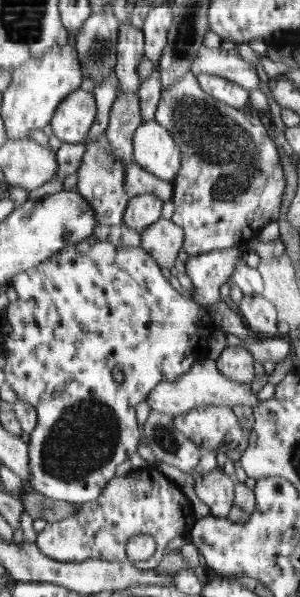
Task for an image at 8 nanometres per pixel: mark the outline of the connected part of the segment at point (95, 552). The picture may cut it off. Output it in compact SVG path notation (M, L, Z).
M146 465L124 477L115 477L97 501L78 505L73 516L49 523L37 534L36 544L42 553L56 561L83 562L98 558L120 562L129 559L128 542L137 535L148 534L156 540L156 551L150 559L136 562L135 566L154 570L164 557L166 545L178 536L187 538L195 520L190 503L174 483L157 467Z

